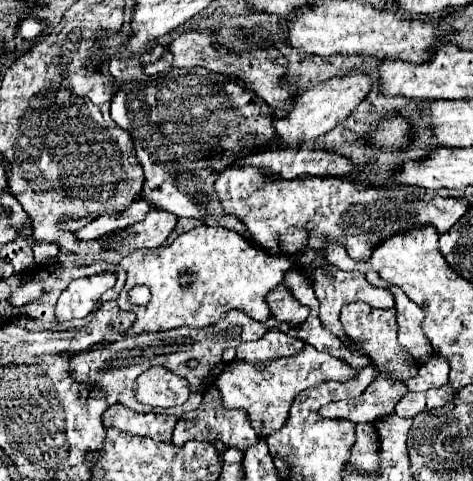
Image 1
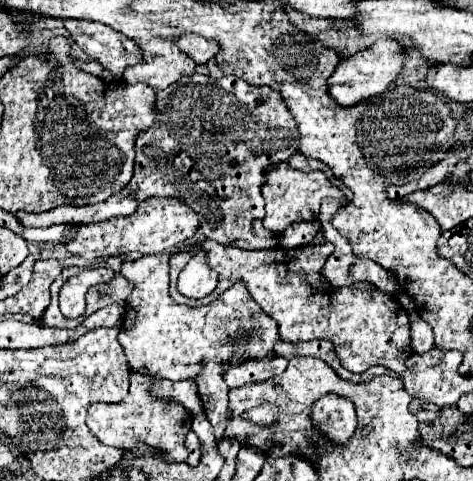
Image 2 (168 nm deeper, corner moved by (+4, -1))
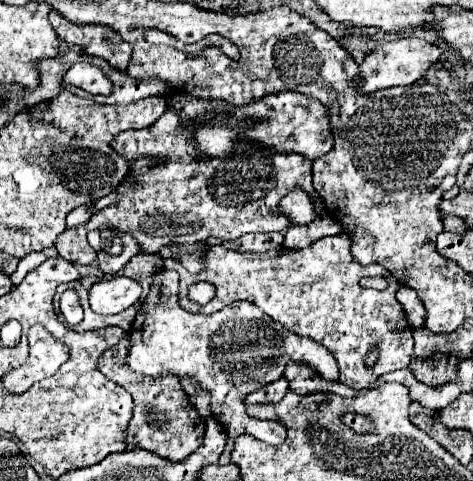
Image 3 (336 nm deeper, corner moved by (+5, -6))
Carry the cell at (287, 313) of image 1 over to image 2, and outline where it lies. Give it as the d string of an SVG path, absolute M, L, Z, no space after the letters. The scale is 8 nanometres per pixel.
M204 239L204 241L196 241L194 249L202 249L206 253L206 261L218 271L220 275L220 283L218 289L212 293L212 297L206 299L188 299L184 295L178 293L176 289L176 279L178 273L186 267L186 263L190 261L190 253L174 253L170 259L170 297L176 303L184 303L184 305L204 305L204 301L212 301L216 299L216 295L224 293L228 287L232 287L236 281L242 281L246 285L246 289L250 291L252 299L266 311L266 315L270 315L272 319L278 321L280 325L280 335L284 341L310 341L310 339L326 339L334 345L336 357L340 359L340 365L345 369L360 374L365 368L372 365L382 365L382 367L390 368L394 373L404 373L404 361L408 359L408 355L412 355L412 347L410 347L410 323L408 323L408 315L404 311L404 307L400 307L398 299L394 295L382 293L378 289L374 291L360 291L354 287L332 287L328 281L322 279L322 267L326 263L326 259L330 257L330 253L334 253L334 245L328 243L326 239L322 239L318 243L318 247L311 247L312 243L308 243L302 248L287 251L284 247L277 246L266 250L244 250L236 249L236 247L224 247L222 243L216 243L212 239Z

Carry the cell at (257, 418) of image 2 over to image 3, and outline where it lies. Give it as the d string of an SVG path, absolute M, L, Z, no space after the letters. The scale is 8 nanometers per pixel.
M163 270L163 272L155 272L153 282L151 282L151 290L147 294L147 298L143 300L143 304L139 306L139 312L133 320L131 332L129 336L129 352L127 352L127 368L131 368L133 372L139 372L143 376L165 376L165 374L173 374L177 380L189 376L191 380L197 380L199 390L209 392L211 396L211 412L213 416L219 420L219 424L225 428L227 432L227 446L225 452L219 458L219 464L229 464L231 462L231 450L233 450L233 440L239 434L251 434L267 444L275 444L279 446L287 437L287 430L284 425L274 420L260 420L253 418L245 412L243 400L247 392L253 392L273 380L279 380L283 376L285 364L289 360L295 362L307 362L311 368L315 368L323 378L327 380L337 380L339 378L339 370L337 370L337 362L331 356L331 352L323 346L319 346L317 342L313 342L311 338L303 338L297 334L291 334L289 330L285 330L279 322L271 320L271 316L267 316L265 312L261 312L255 304L251 302L233 302L229 306L225 306L223 310L215 312L215 314L191 314L187 310L183 310L177 304L177 292L179 292L179 274L173 270Z

